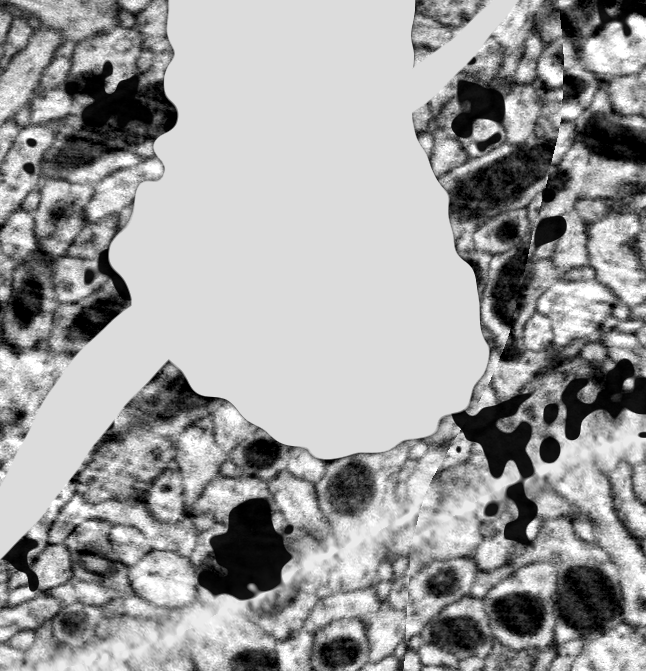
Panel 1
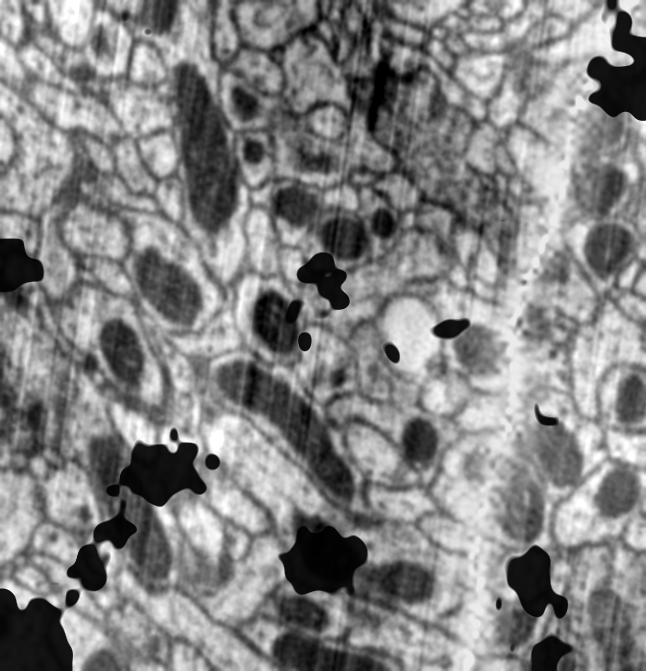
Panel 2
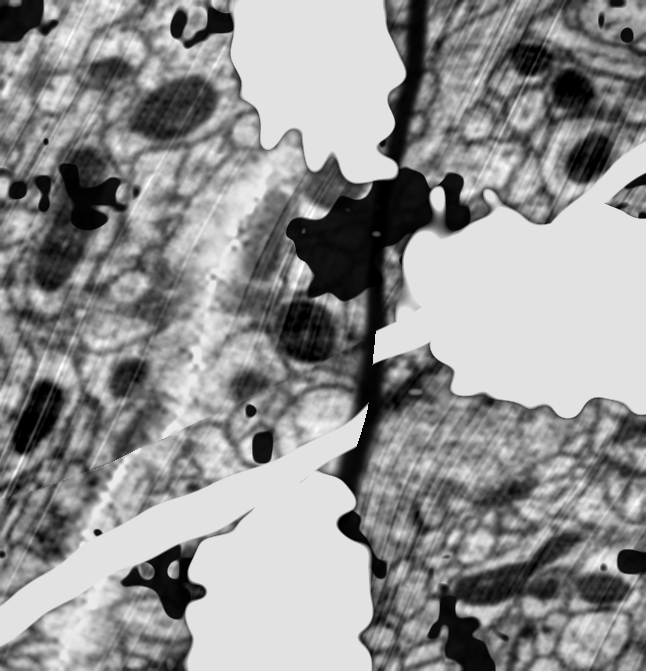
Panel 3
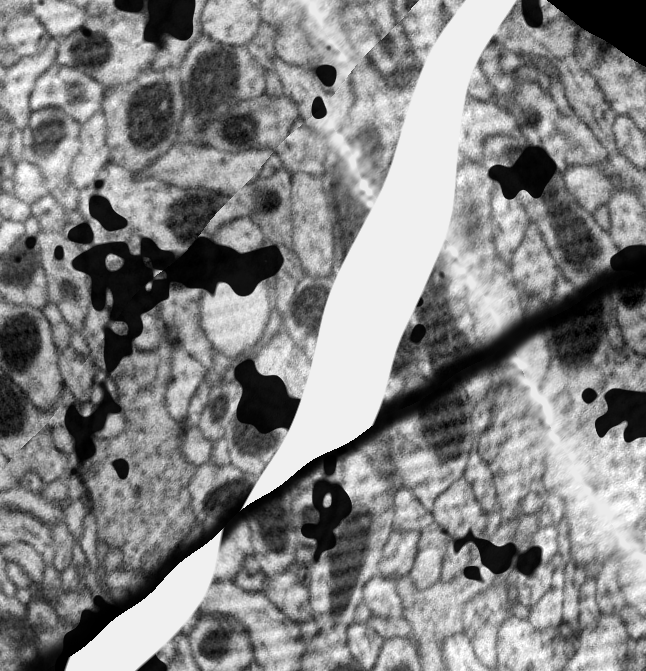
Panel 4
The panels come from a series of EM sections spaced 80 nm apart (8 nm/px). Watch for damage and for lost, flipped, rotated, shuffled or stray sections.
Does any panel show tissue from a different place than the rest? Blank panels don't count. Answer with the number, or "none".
none

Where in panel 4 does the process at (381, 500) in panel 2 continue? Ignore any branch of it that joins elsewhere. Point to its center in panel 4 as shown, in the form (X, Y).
(298, 148)

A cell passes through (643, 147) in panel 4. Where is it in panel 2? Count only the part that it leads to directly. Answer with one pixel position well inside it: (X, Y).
(190, 667)

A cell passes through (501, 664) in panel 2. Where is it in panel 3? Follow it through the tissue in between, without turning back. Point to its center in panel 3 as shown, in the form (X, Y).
(23, 566)

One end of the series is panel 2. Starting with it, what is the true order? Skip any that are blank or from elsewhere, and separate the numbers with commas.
2, 1, 4, 3

